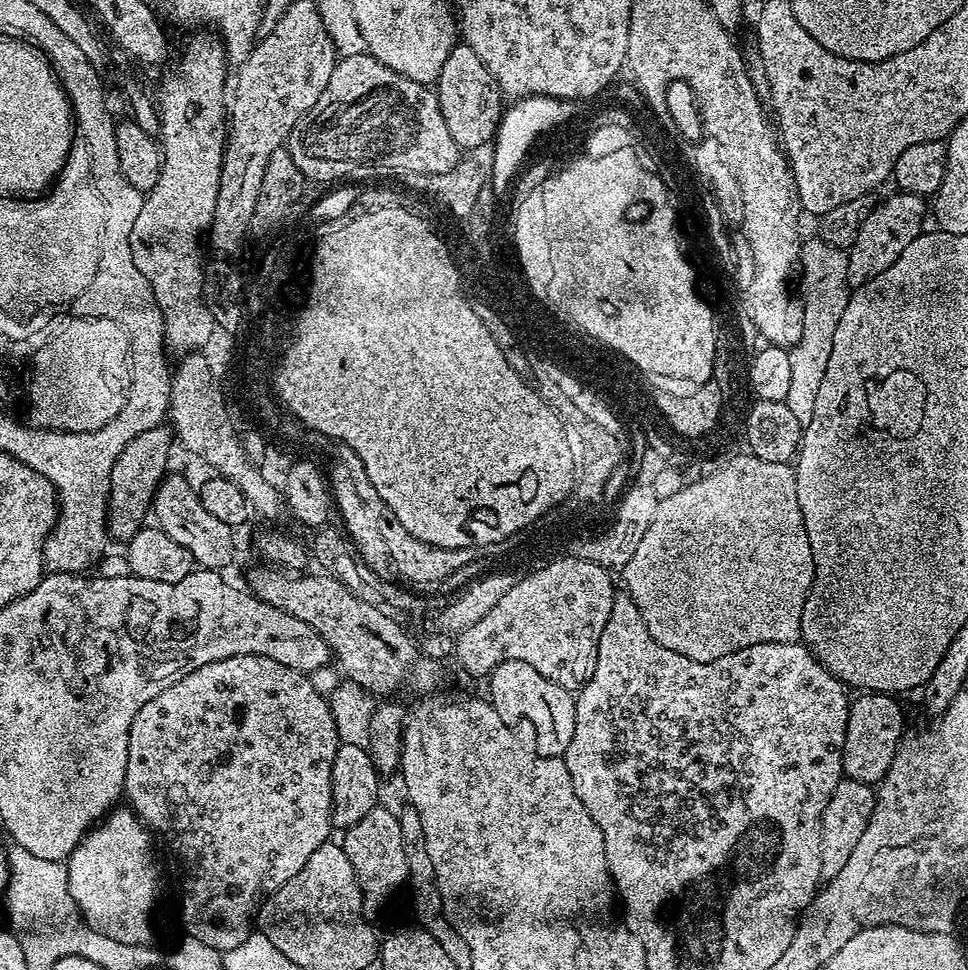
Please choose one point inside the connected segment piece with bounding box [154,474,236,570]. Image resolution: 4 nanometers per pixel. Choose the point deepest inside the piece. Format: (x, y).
(179, 512)

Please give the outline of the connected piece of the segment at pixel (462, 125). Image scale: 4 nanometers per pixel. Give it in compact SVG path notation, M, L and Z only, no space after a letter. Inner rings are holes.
M460 42L452 49L442 66L440 79L435 81L434 91L440 98L442 118L446 118L446 126L450 126L450 134L454 134L454 142L458 142L460 149L480 148L495 137L506 100L495 78L468 44Z

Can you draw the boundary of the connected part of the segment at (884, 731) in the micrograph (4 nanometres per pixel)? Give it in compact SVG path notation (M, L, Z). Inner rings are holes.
M869 692L851 701L848 705L846 742L844 743L844 776L863 784L879 785L880 779L890 770L894 754L906 735L904 712L895 695L886 692Z

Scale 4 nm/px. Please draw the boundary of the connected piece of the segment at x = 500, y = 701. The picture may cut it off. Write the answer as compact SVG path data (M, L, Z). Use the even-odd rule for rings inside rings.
M507 660L497 666L487 677L487 699L498 710L498 718L507 724L516 724L519 720L530 722L536 731L536 749L544 756L563 757L564 751L570 746L570 738L574 738L574 722L576 721L576 696L571 691L538 674L534 666L530 666L524 660Z

